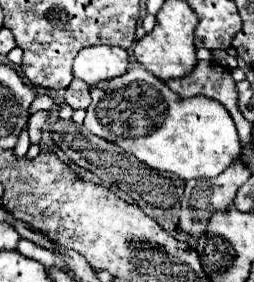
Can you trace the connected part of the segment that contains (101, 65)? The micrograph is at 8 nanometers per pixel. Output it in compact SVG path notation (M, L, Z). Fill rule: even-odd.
M87 46L73 62L73 76L95 86L99 80L117 78L127 72L129 54L121 46Z

